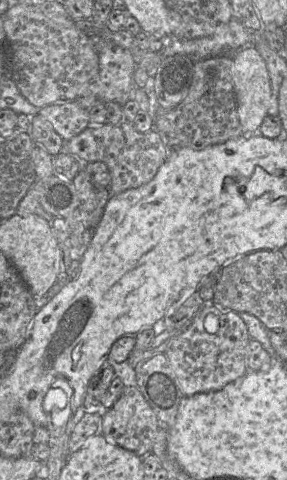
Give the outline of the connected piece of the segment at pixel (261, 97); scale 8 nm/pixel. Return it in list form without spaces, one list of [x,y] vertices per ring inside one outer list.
[[[254,47],[236,51],[232,60],[232,81],[243,134],[258,133],[268,115],[271,98],[266,63]]]

